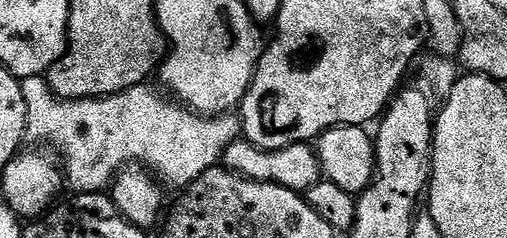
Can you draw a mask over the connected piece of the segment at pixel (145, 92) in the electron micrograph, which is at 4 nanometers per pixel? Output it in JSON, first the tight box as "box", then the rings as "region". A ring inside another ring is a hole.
{"box":[20,75,242,193],"region":[[[35,75],[29,79],[21,82],[20,88],[24,94],[24,100],[28,106],[28,134],[29,140],[33,139],[33,144],[44,145],[40,143],[49,143],[52,147],[57,147],[60,150],[59,158],[62,160],[62,170],[67,186],[76,193],[100,193],[113,182],[118,172],[121,169],[127,168],[129,165],[143,165],[149,172],[155,173],[165,183],[177,183],[177,188],[183,189],[190,186],[202,173],[209,171],[211,167],[217,166],[223,160],[225,149],[230,146],[235,139],[241,138],[242,124],[235,114],[225,113],[223,115],[198,115],[195,111],[189,109],[187,106],[181,105],[179,102],[173,101],[167,94],[155,91],[154,88],[148,87],[152,85],[141,85],[139,87],[131,87],[117,95],[106,95],[103,97],[93,97],[91,99],[60,99],[48,87],[47,78],[43,75]]]}

